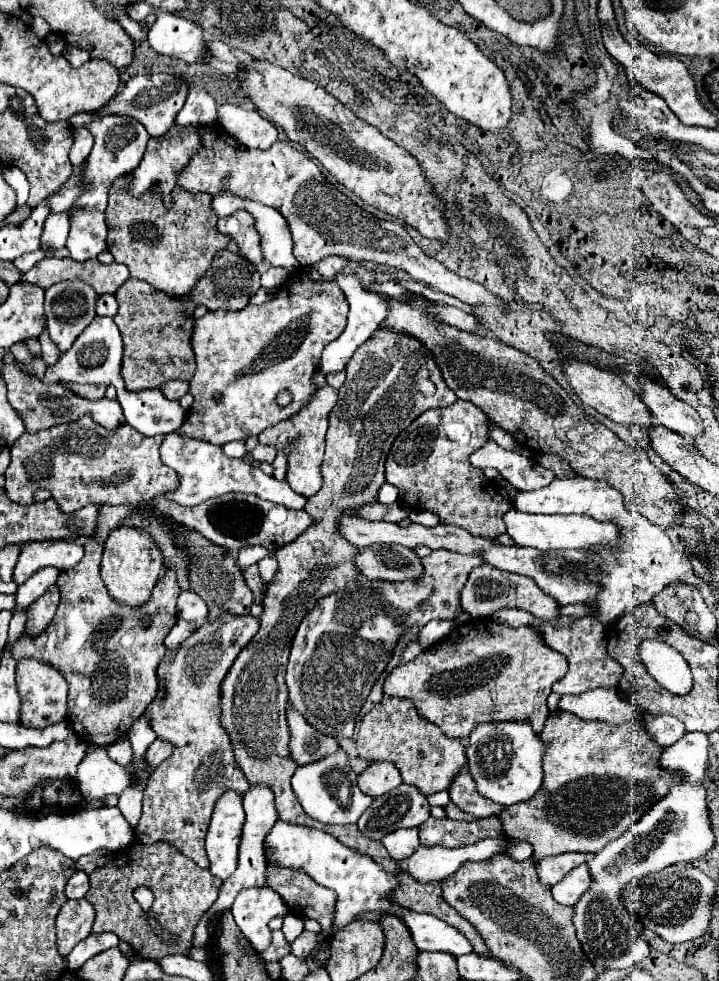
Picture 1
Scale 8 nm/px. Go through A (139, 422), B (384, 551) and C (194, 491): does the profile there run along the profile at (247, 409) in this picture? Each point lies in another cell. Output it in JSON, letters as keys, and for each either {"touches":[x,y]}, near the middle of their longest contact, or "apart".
{"A":{"touches":[183,422]},"B":"apart","C":{"touches":[199,439]}}

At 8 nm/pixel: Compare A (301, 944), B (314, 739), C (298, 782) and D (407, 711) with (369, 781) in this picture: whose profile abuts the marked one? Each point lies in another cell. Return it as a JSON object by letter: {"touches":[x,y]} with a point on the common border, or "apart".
{"A":"apart","B":"apart","C":{"touches":[361,790]},"D":{"touches":[393,763]}}

